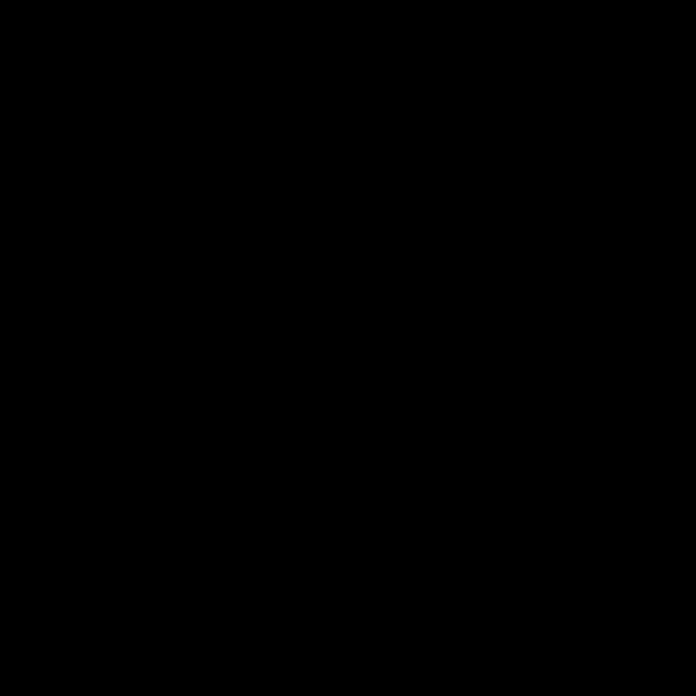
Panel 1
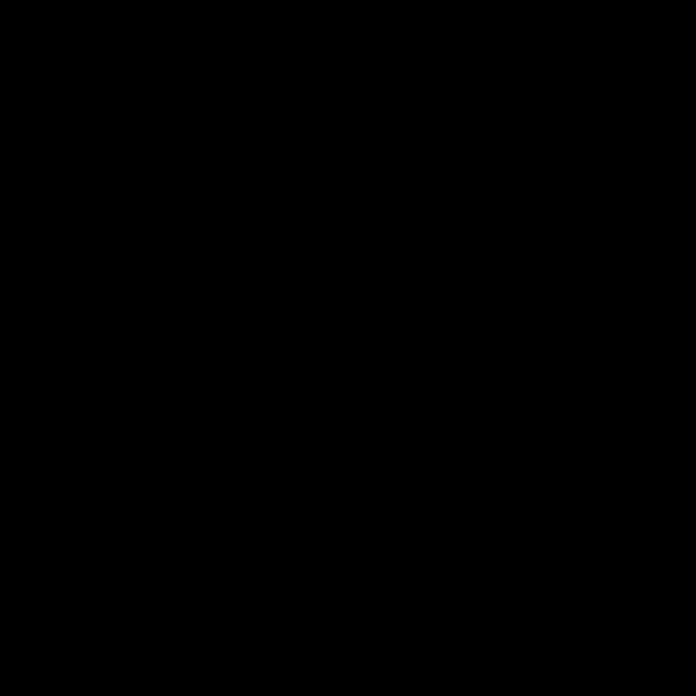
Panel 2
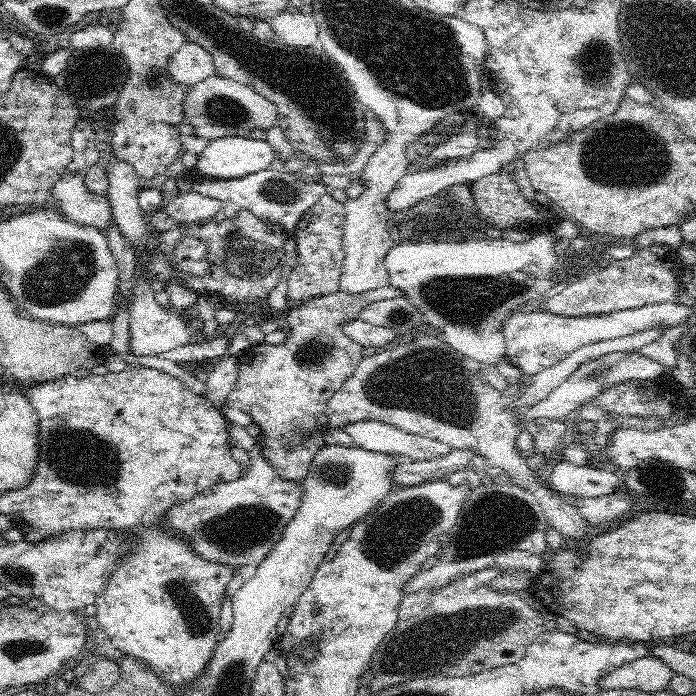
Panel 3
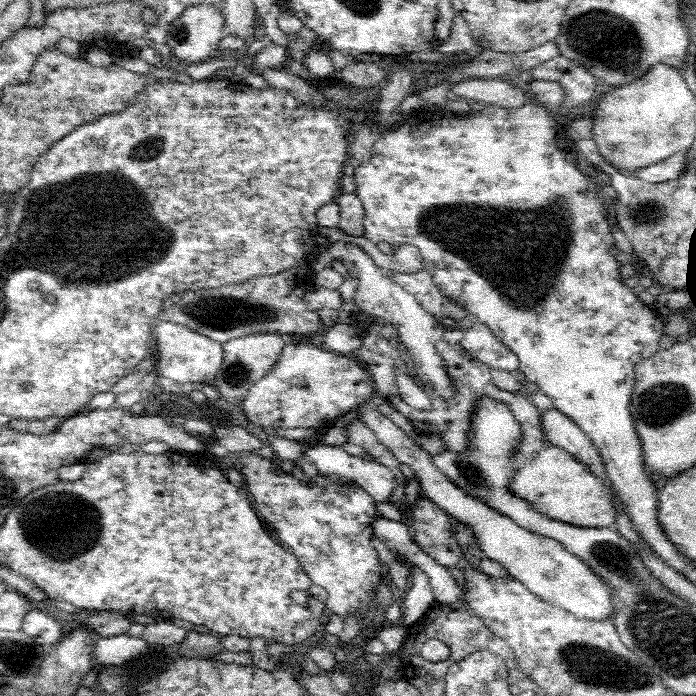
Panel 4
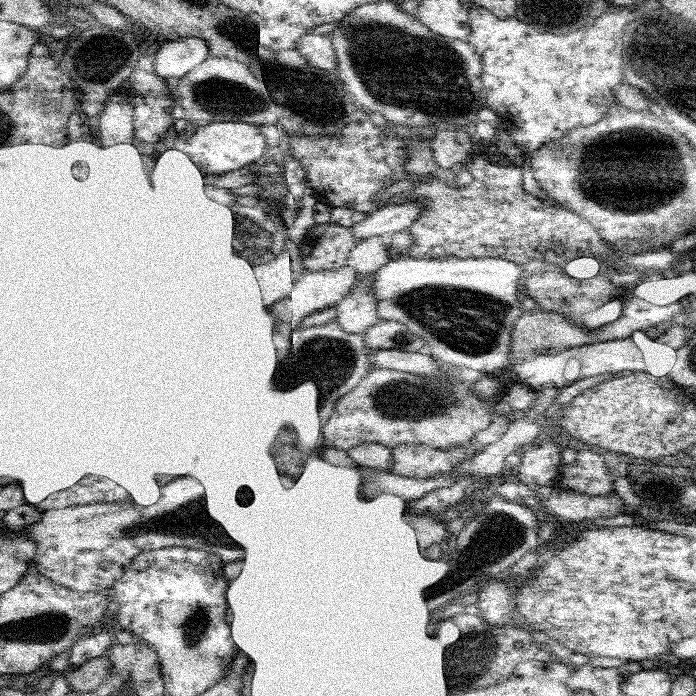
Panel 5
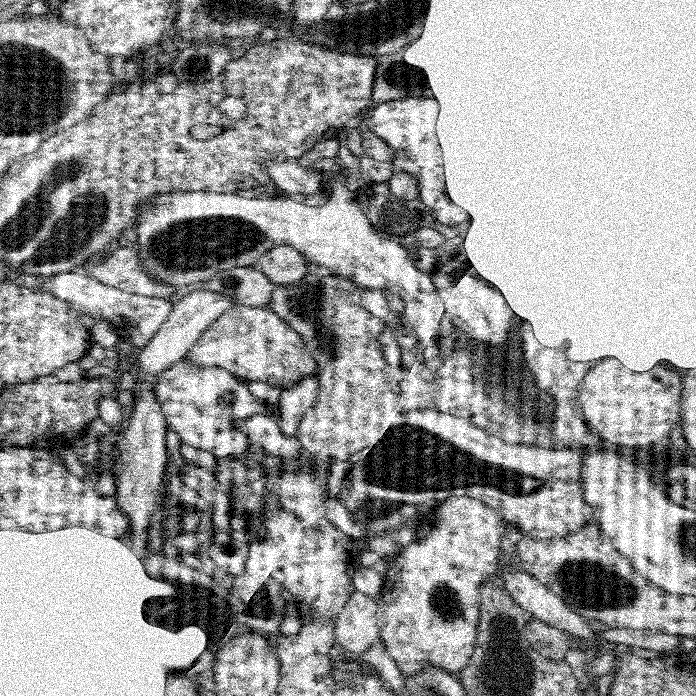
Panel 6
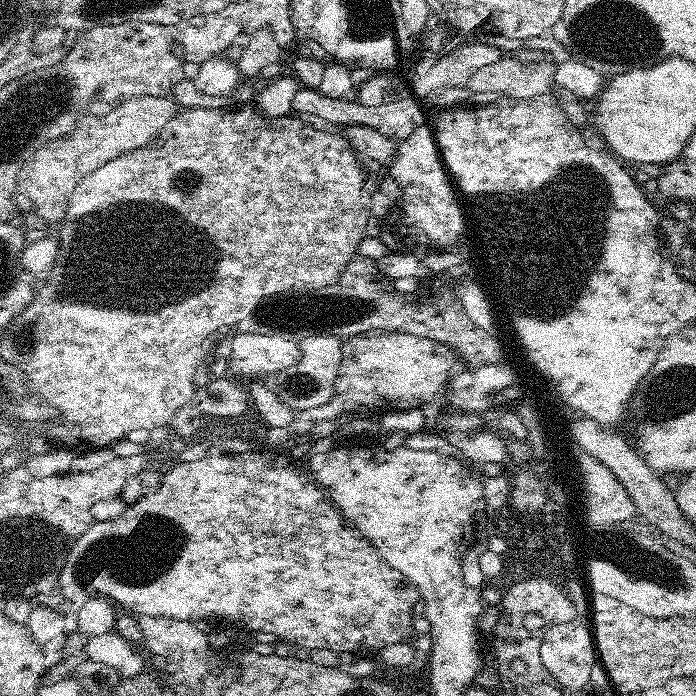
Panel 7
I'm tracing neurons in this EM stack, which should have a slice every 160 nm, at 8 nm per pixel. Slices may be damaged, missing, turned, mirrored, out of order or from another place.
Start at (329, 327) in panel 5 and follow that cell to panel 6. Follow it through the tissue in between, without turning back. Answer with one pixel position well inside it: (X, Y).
(356, 409)

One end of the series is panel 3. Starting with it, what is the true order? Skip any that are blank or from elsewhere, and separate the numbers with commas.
3, 5, 6, 4, 7

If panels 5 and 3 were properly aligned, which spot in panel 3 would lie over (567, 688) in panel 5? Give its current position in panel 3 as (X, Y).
(565, 672)

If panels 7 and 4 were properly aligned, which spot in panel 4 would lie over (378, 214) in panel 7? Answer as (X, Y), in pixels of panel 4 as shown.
(320, 221)

